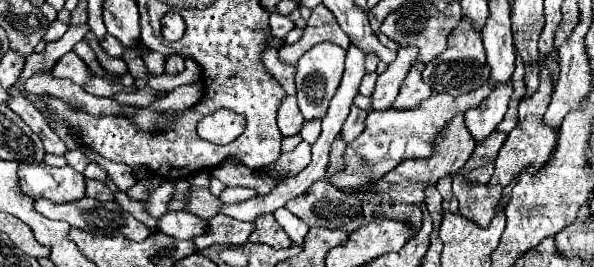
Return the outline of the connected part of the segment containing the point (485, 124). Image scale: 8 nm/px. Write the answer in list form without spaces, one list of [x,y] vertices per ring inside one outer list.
[[[509,79],[505,85],[495,85],[489,97],[485,97],[485,101],[481,101],[477,109],[469,109],[465,113],[467,129],[477,143],[489,137],[495,131],[495,127],[501,123],[503,115],[507,113],[507,105],[511,101],[511,93],[513,85]]]

